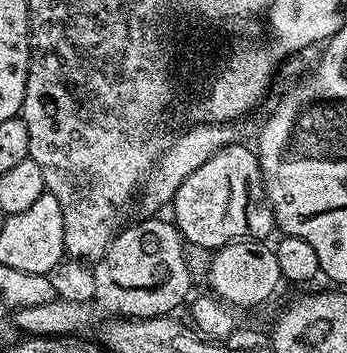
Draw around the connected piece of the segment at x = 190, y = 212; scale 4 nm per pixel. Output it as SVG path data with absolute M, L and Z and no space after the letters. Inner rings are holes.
M242 145L226 146L220 152L216 152L212 160L204 160L204 164L200 164L200 168L196 168L196 172L192 172L192 176L188 176L184 184L180 184L172 203L172 221L189 245L208 248L213 252L230 242L249 238L266 240L269 239L270 233L275 233L274 213L270 201L266 199L266 187L262 184L262 169L258 163L258 155L251 147L249 150Z

